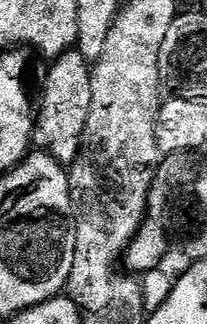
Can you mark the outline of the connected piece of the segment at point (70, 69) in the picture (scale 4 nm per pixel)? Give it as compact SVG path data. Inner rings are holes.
M76 48L52 59L49 71L45 74L45 87L41 90L41 106L36 107L33 123L32 145L40 153L51 156L62 164L72 164L77 159L77 153L83 140L83 132L87 128L87 116L91 116L91 64Z

